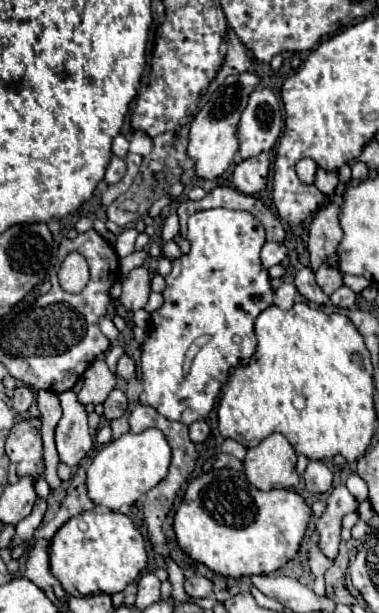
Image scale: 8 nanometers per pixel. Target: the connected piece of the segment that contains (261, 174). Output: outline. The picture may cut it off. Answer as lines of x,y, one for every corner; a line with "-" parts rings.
260,153
258,157
244,159
242,163
236,165
232,173
232,185
246,195
254,195
262,189
266,189
268,181
268,169
270,169
270,159
268,153

